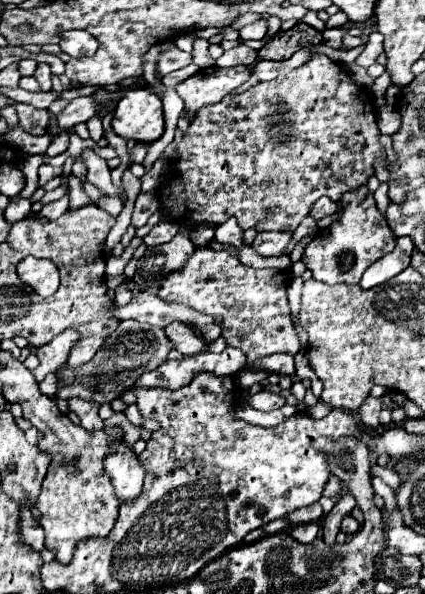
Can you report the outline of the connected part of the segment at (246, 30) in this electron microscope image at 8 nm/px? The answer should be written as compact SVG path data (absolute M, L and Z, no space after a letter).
M258 19L246 27L240 29L240 39L248 41L248 39L262 39L268 31L268 25L266 25L266 19Z

